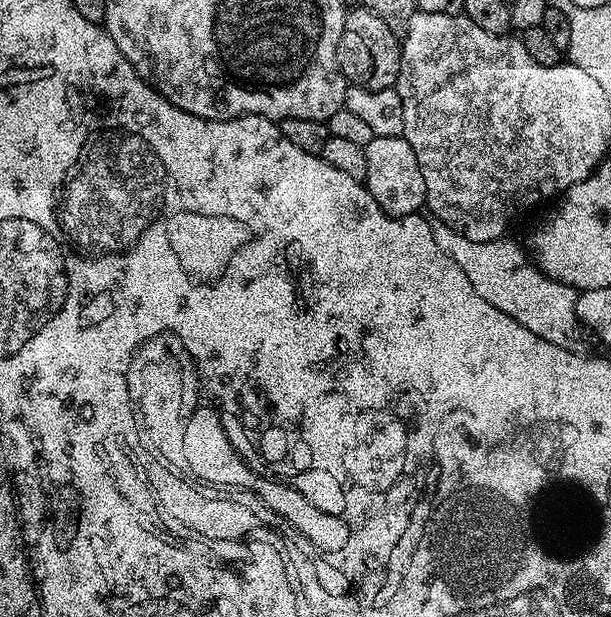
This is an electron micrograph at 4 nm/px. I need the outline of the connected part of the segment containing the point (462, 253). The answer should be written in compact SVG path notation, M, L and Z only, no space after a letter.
M432 218L428 220L430 230L434 230L434 238L458 266L462 266L462 274L470 278L470 286L478 294L478 298L486 298L490 306L498 306L502 314L510 314L526 330L538 334L538 338L546 338L546 342L554 342L571 352L580 352L584 340L580 337L582 325L576 316L577 289L571 284L563 284L550 278L535 263L527 251L524 252L509 238L491 240L490 242L474 242L462 234L455 232L446 222Z

